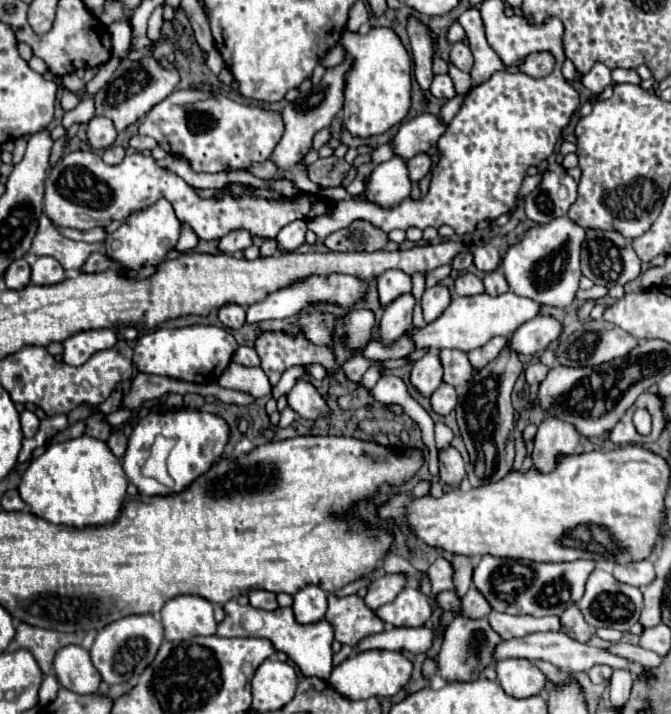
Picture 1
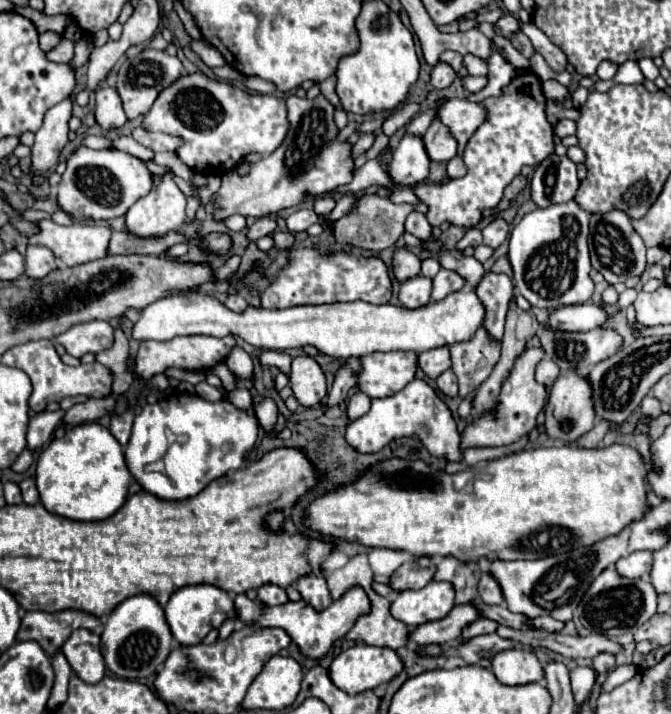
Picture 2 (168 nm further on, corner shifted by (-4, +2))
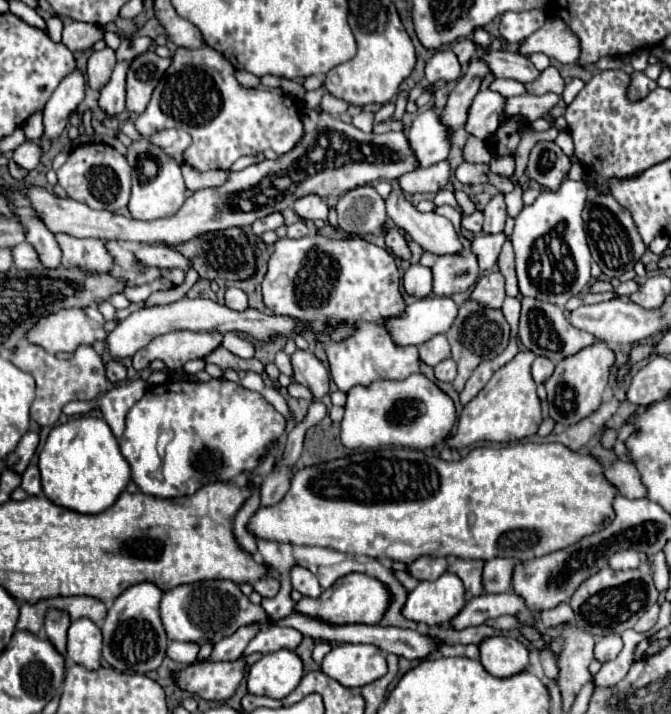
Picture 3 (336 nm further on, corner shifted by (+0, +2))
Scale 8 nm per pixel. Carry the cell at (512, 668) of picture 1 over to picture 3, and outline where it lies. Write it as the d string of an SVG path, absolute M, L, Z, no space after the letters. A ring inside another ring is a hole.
M500 635L480 643L480 663L490 675L504 679L526 671L530 665L530 653L518 639Z

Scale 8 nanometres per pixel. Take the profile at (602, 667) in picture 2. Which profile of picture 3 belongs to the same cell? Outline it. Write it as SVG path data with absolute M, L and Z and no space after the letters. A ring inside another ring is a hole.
M608 635L608 637L602 637L596 643L596 647L594 647L594 659L600 661L600 663L606 663L606 661L616 659L620 651L622 651L622 639L616 637L616 635Z

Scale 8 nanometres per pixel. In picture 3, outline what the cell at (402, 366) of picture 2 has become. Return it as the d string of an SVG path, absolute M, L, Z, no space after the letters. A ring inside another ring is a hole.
M306 235L302 239L280 239L274 243L274 255L268 261L268 273L262 281L262 299L264 305L276 315L290 315L298 321L310 323L318 331L318 341L324 343L330 363L330 375L336 387L348 393L352 387L362 385L368 387L374 381L390 379L390 381L404 381L408 375L418 371L418 347L398 347L392 343L390 335L382 329L380 319L400 315L404 311L404 301L400 293L398 269L394 263L394 255L388 249L380 249L364 239L348 239L336 241L326 239L320 235ZM328 323L352 323L356 325L358 333L348 337L344 343L332 343L324 337L324 325Z

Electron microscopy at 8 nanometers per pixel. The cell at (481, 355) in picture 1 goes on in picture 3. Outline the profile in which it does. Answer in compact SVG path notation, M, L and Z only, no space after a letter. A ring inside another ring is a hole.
M490 271L478 279L474 285L470 299L476 301L480 307L500 309L504 303L504 277L498 271Z

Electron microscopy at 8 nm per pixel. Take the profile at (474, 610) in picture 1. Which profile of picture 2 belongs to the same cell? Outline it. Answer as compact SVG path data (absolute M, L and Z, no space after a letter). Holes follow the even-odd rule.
M488 571L482 573L478 593L480 593L482 601L488 605L504 605L504 595L500 591L500 585L496 583L496 579L492 579L492 575L488 575Z

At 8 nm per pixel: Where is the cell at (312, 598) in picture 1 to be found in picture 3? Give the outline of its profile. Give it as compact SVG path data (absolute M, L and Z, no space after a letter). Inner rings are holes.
M296 565L290 571L290 583L296 591L300 591L302 595L312 597L312 599L316 599L322 593L322 587L320 587L316 575L310 573L306 567L300 567L300 565Z

